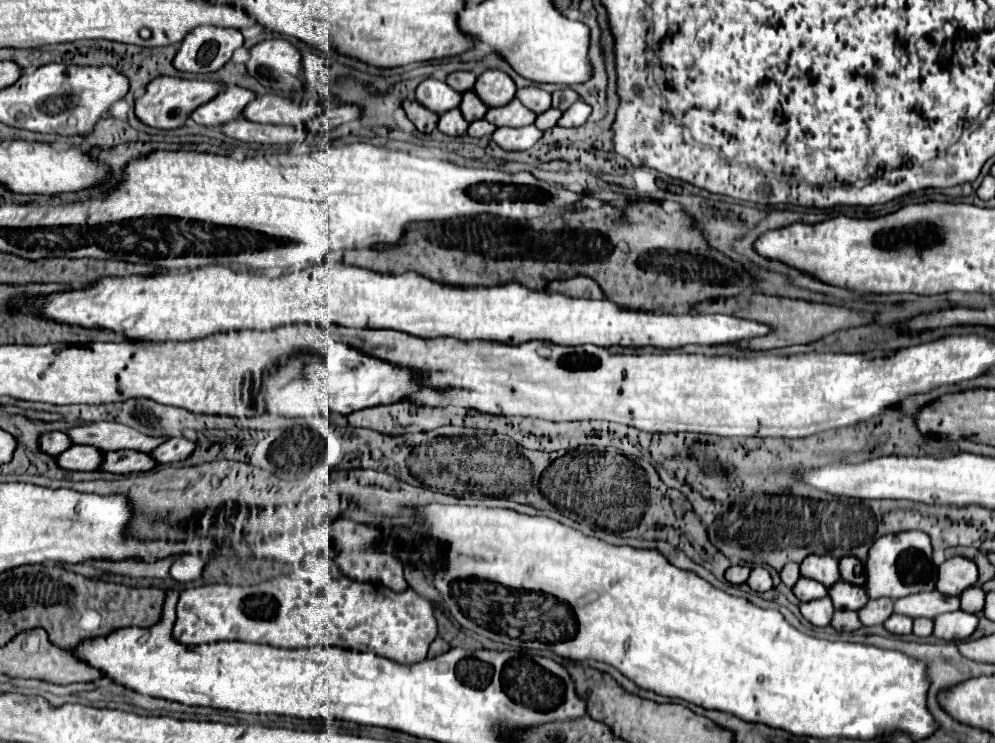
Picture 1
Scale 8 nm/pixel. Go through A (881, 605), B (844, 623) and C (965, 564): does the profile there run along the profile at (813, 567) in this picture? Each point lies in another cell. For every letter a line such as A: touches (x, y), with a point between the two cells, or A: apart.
A: apart
B: apart
C: apart

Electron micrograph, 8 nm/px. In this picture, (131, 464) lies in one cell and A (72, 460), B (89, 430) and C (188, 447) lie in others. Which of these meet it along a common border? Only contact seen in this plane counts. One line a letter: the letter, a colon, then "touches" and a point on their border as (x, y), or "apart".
A: touches (102, 462)
B: touches (128, 450)
C: touches (154, 459)

